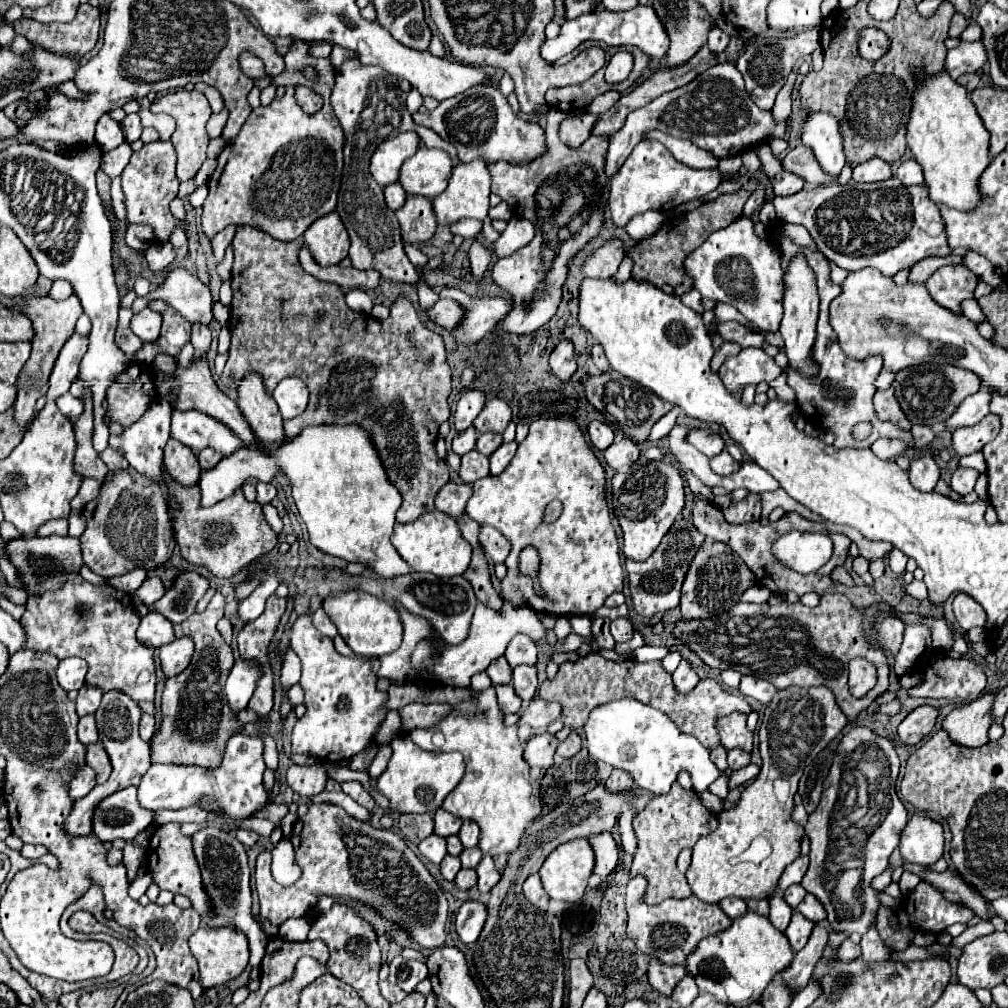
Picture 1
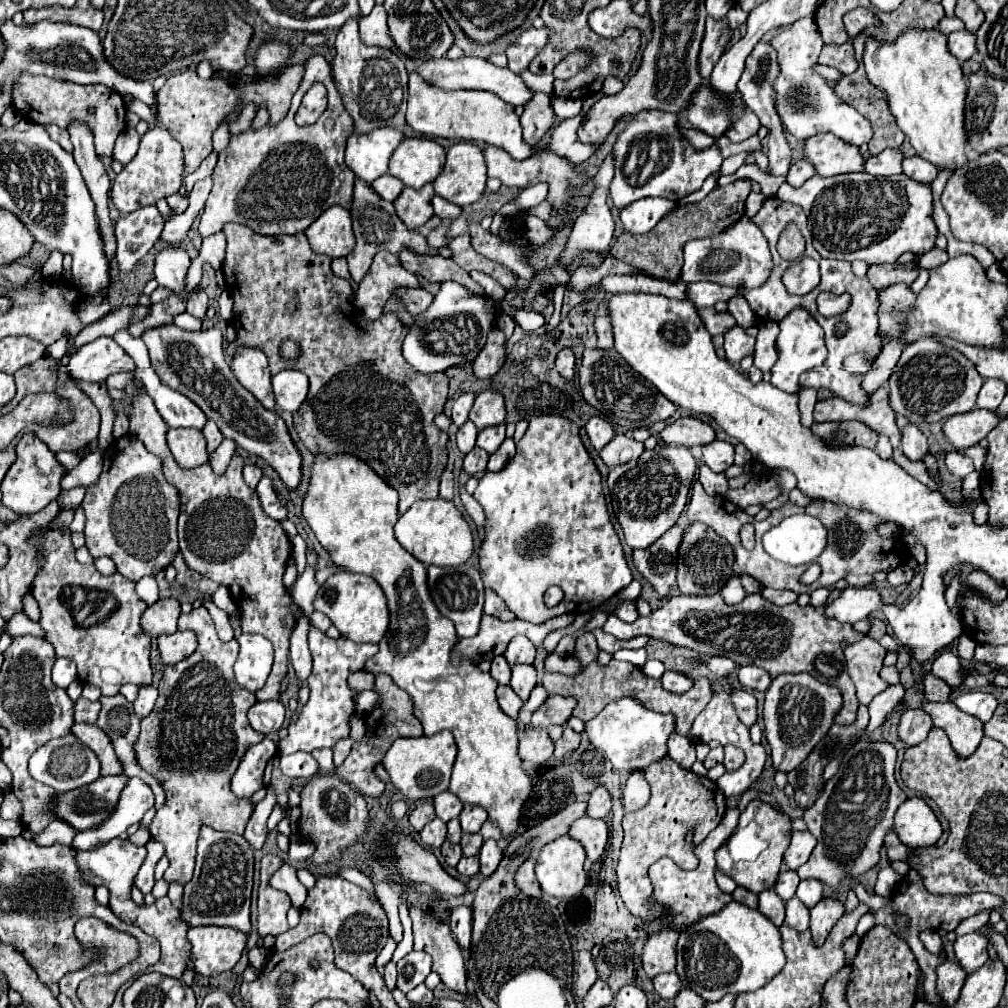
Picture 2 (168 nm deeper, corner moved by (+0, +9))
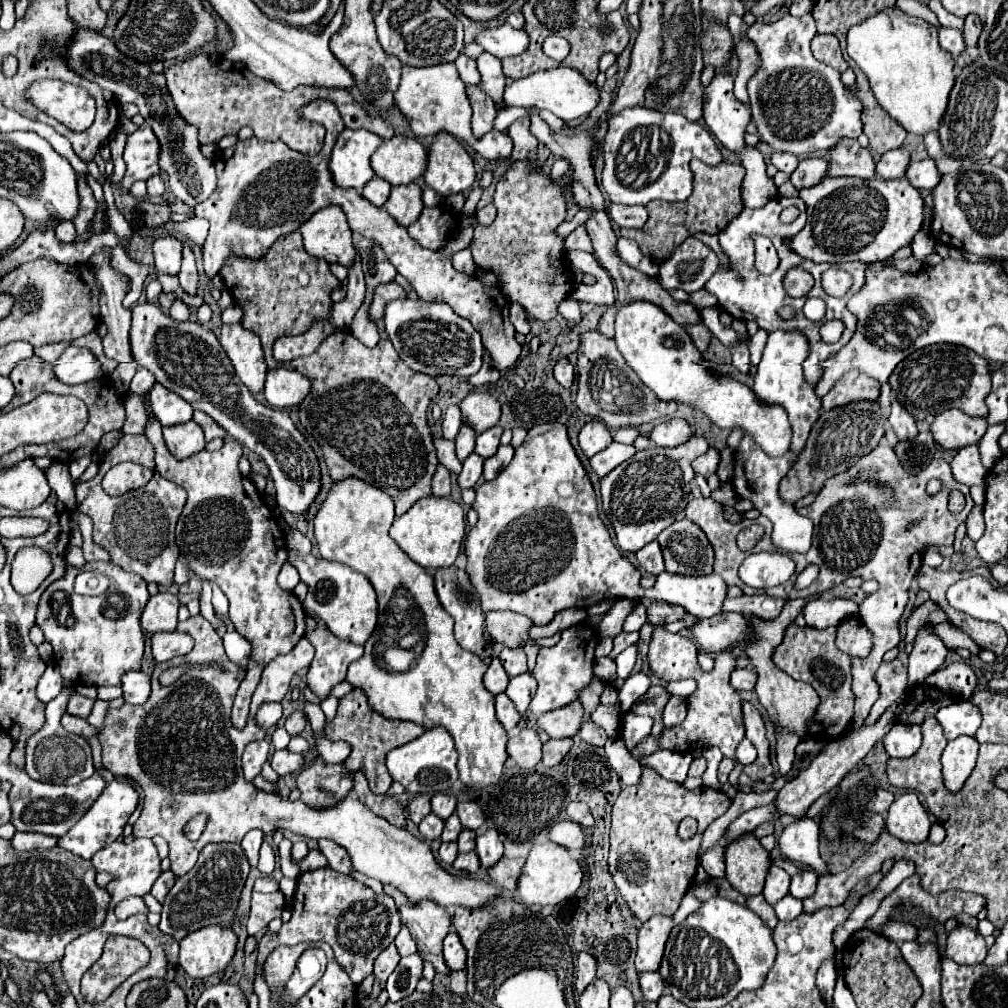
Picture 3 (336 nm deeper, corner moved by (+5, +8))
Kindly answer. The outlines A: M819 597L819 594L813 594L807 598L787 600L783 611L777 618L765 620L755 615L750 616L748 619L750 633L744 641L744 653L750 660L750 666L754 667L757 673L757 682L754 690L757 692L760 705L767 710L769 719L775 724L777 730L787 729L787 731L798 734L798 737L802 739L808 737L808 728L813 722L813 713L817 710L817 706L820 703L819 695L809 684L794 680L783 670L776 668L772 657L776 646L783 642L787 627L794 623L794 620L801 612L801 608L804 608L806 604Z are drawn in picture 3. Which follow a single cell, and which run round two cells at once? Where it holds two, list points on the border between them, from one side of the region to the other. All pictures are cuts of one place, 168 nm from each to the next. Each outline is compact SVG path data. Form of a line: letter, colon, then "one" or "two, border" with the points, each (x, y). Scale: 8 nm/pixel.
A: one

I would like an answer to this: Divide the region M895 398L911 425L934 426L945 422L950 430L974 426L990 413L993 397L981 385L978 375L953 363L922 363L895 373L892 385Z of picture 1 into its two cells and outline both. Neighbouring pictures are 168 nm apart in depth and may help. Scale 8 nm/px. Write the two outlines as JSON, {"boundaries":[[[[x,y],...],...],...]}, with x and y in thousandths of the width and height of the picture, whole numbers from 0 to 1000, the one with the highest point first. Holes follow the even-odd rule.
{"boundaries":[[[[915,360],[902,363],[888,370],[885,382],[888,395],[904,422],[927,423],[945,413],[954,398],[971,389],[970,372],[945,360]]],[[[973,382],[971,389],[958,394],[954,398],[954,402],[947,407],[945,413],[939,415],[938,423],[944,428],[947,425],[966,423],[982,410],[984,394],[985,392],[979,387],[979,384]]]]}

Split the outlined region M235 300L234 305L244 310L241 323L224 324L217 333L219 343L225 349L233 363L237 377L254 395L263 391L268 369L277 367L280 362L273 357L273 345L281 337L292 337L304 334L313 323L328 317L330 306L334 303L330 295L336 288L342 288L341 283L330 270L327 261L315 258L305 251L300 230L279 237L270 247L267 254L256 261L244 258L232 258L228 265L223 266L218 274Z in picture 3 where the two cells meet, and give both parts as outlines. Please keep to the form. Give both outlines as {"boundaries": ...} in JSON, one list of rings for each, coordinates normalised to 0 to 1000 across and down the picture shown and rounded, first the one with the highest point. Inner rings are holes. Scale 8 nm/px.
{"boundaries":[[[[298,228],[277,235],[268,245],[265,252],[254,259],[242,256],[230,256],[226,263],[221,264],[216,272],[225,287],[233,298],[232,303],[242,308],[239,321],[248,329],[255,331],[259,336],[262,347],[262,357],[266,366],[275,364],[278,359],[271,354],[271,342],[279,334],[290,334],[302,331],[311,320],[325,314],[327,304],[331,301],[327,293],[333,286],[339,286],[338,281],[327,268],[324,259],[313,256],[303,249],[301,244],[300,232]]],[[[239,320],[222,321],[215,330],[217,340],[231,360],[235,374],[252,392],[261,388],[266,369],[259,336]]]]}

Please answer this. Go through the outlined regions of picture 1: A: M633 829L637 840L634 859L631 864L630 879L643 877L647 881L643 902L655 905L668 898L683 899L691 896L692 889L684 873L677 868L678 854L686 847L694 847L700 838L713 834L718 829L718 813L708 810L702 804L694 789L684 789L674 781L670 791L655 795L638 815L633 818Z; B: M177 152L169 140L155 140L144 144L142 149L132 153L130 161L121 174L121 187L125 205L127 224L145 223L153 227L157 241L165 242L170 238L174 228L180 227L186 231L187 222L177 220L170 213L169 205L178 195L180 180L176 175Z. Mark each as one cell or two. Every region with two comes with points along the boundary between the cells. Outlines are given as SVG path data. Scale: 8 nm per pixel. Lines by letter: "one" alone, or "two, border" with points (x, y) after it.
A: one
B: one

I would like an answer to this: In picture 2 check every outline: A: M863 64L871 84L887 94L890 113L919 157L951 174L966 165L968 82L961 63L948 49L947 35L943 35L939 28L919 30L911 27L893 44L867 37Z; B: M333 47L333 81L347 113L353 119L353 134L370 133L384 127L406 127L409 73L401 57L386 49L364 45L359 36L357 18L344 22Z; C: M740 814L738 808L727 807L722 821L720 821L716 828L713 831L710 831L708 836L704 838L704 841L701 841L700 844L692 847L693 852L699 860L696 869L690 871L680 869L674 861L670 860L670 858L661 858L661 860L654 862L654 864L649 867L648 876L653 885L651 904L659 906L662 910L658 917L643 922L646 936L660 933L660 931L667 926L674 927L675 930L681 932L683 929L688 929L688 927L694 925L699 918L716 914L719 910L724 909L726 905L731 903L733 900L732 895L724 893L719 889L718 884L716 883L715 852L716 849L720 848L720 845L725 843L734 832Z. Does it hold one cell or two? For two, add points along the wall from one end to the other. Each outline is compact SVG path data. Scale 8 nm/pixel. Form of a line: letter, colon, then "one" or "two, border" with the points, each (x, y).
A: one
B: one
C: one

